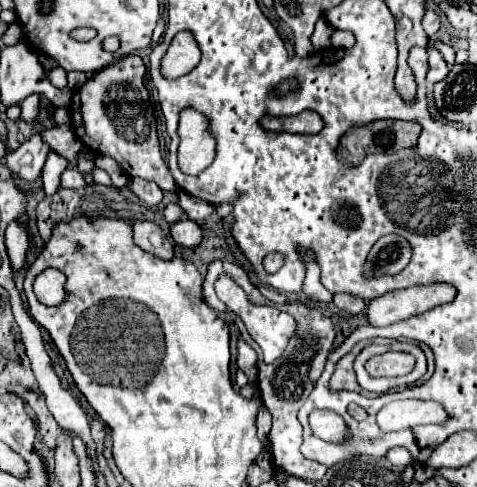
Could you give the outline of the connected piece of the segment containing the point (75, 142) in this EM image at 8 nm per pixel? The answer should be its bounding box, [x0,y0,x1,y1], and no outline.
[39,125,83,167]

